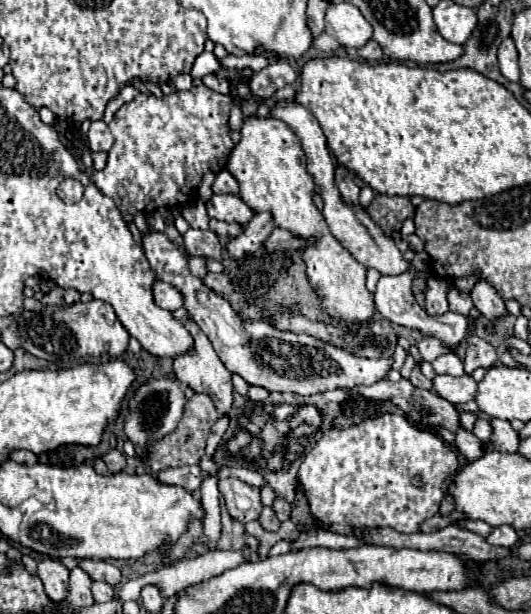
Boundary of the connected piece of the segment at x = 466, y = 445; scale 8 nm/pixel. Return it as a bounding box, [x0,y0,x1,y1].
[455,428,483,460]

